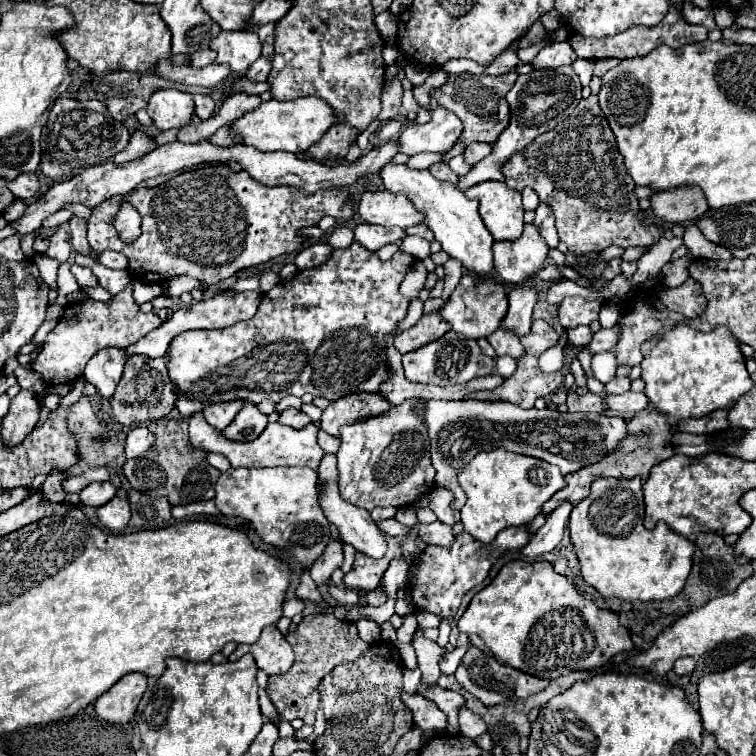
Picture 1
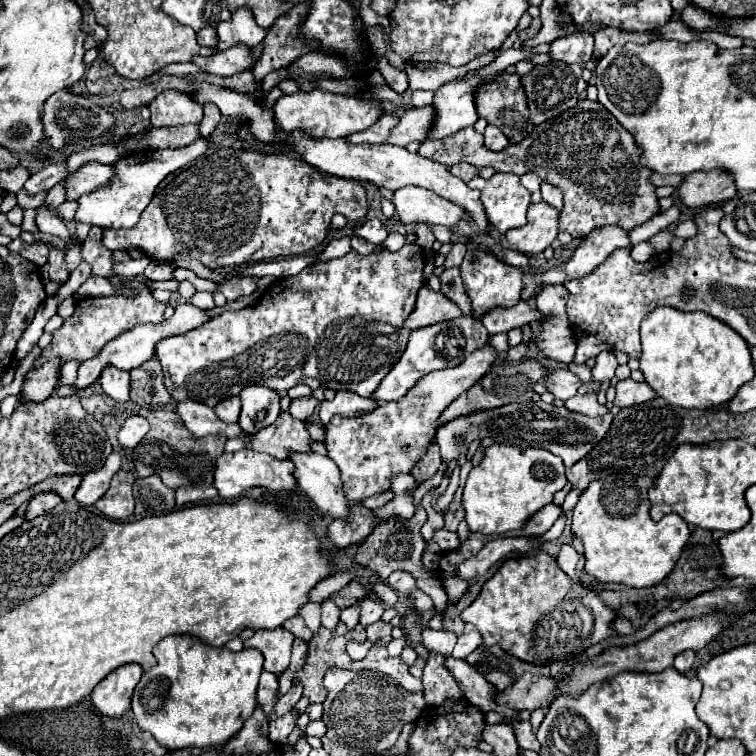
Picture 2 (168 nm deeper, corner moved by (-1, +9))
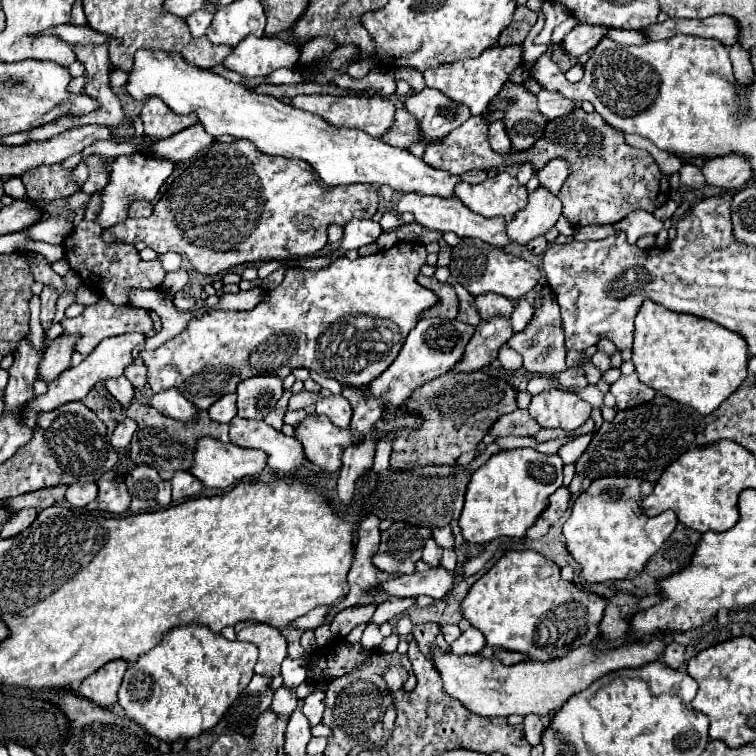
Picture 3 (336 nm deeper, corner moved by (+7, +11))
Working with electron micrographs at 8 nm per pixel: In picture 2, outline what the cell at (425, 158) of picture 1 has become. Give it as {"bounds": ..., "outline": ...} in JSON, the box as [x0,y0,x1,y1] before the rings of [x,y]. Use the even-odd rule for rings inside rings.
{"bounds":[418,99,660,239],"outline":[[[580,99],[576,107],[564,111],[564,115],[540,123],[528,139],[510,143],[504,151],[486,149],[482,145],[482,135],[468,127],[446,139],[424,141],[418,155],[442,165],[466,161],[474,167],[490,165],[502,173],[524,175],[534,171],[542,181],[564,191],[564,213],[560,213],[558,231],[568,231],[574,239],[584,239],[592,229],[604,225],[618,225],[630,231],[650,221],[654,211],[660,209],[654,185],[648,181],[650,169],[640,165],[632,135],[620,127],[602,103],[590,99]]]}

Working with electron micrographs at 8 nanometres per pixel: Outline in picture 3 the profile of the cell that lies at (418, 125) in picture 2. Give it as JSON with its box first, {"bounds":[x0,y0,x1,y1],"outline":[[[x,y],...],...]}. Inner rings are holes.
{"bounds":[406,87,472,139],"outline":[[[428,87],[408,97],[406,109],[418,119],[420,131],[428,139],[444,137],[472,117],[466,105],[456,105],[456,101],[448,101],[438,89]]]}

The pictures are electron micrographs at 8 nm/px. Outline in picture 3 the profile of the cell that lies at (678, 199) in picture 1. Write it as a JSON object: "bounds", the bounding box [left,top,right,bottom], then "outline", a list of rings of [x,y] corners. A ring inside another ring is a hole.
{"bounds":[702,157,752,189],"outline":[[[714,157],[702,167],[706,183],[718,189],[742,189],[752,181],[748,157]]]}

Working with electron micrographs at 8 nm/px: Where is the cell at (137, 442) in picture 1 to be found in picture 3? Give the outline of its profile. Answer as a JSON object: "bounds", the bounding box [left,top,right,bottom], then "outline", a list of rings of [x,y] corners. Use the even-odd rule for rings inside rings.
{"bounds":[110,419,136,449],"outline":[[[124,419],[122,423],[118,423],[118,427],[114,429],[112,437],[110,437],[110,443],[114,449],[122,449],[122,447],[128,447],[130,445],[130,439],[136,431],[136,421],[132,419]]]}

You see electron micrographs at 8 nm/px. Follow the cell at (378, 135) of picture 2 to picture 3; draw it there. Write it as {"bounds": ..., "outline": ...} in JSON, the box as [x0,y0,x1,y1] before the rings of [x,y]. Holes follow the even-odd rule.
{"bounds":[382,109,442,149],"outline":[[[398,109],[396,111],[396,121],[394,127],[382,137],[388,145],[400,147],[400,149],[408,149],[412,143],[440,143],[442,139],[426,139],[420,129],[418,129],[418,121],[416,117],[412,117],[406,109]]]}

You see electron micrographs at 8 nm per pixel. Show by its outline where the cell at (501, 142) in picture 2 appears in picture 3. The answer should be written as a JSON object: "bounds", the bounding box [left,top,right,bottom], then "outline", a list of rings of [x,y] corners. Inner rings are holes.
{"bounds":[488,121,512,153],"outline":[[[504,121],[490,123],[488,141],[490,141],[490,145],[492,145],[492,149],[496,153],[510,153],[512,151],[512,143],[510,143],[510,137],[508,137],[508,133],[504,129]]]}

